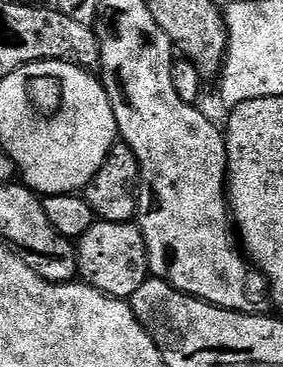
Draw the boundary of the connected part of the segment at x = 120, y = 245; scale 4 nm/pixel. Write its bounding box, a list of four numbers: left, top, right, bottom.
[76,221,151,300]

